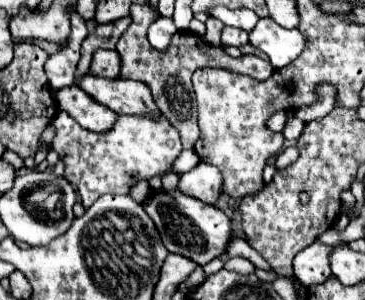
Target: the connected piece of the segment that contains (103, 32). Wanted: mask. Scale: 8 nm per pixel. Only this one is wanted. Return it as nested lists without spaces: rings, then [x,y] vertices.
[[[131,16],[121,18],[117,22],[111,24],[99,24],[85,40],[81,46],[81,58],[77,62],[77,70],[75,70],[75,86],[79,86],[79,79],[89,72],[89,64],[91,64],[91,56],[95,50],[99,48],[111,48],[115,50],[117,40],[123,36],[123,32],[127,30],[127,26],[131,24]]]

